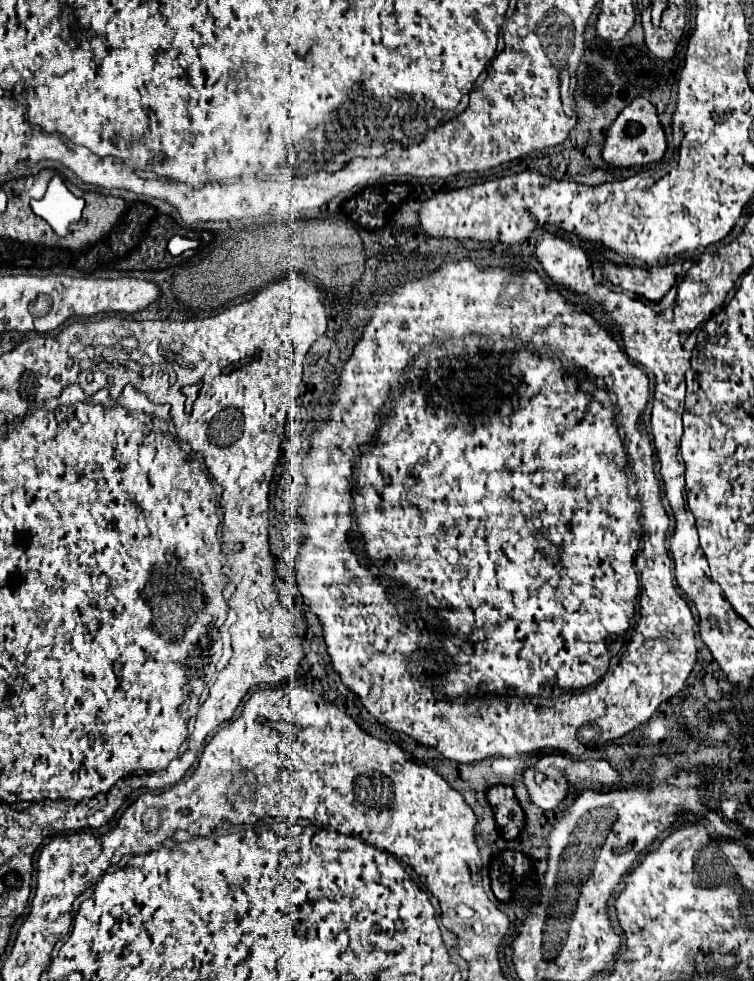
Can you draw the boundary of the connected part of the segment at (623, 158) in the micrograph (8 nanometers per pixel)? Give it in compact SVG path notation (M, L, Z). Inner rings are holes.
M643 97L633 99L633 103L627 105L619 113L615 123L609 127L605 147L603 147L603 159L615 167L635 167L635 165L649 165L649 163L661 161L665 153L667 153L667 139L665 139L665 131L663 131L659 117L657 117L655 107ZM629 123L637 123L641 127L641 133L633 135L633 137L627 135Z

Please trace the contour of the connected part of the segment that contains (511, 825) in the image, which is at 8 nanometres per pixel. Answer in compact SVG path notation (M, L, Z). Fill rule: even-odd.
M495 785L487 791L487 801L495 815L497 831L503 839L515 839L517 831L523 827L523 809L513 797L513 789L507 785Z

